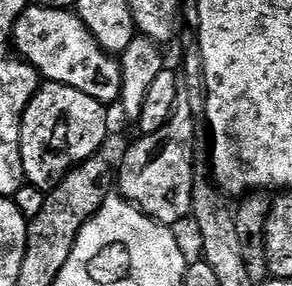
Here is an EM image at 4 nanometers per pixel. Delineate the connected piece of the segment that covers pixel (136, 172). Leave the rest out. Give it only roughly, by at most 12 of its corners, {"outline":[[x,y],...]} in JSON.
{"outline":[[194,106],[137,136],[118,193],[159,225],[189,220]]}

